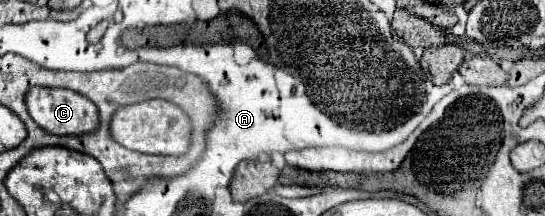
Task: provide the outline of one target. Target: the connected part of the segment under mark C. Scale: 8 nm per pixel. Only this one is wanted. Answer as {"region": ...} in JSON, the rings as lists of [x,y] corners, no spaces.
{"region":[[[33,86],[27,90],[25,96],[25,106],[29,116],[33,118],[33,122],[37,126],[41,126],[45,132],[51,134],[71,134],[71,136],[79,136],[79,134],[87,134],[93,132],[99,124],[99,116],[97,116],[97,108],[91,100],[87,100],[85,96],[73,92],[73,90],[65,90],[65,88],[45,88],[45,86]]]}

